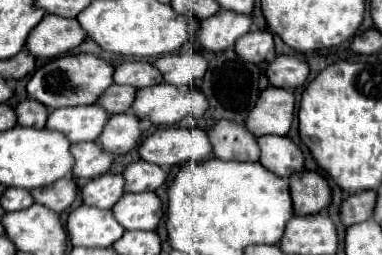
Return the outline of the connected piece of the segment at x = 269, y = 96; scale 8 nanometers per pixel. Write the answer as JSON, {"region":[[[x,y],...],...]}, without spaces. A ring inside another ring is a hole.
{"region":[[[267,87],[255,107],[251,109],[245,125],[255,133],[255,137],[263,135],[287,135],[293,123],[295,113],[295,97],[287,89]]]}

